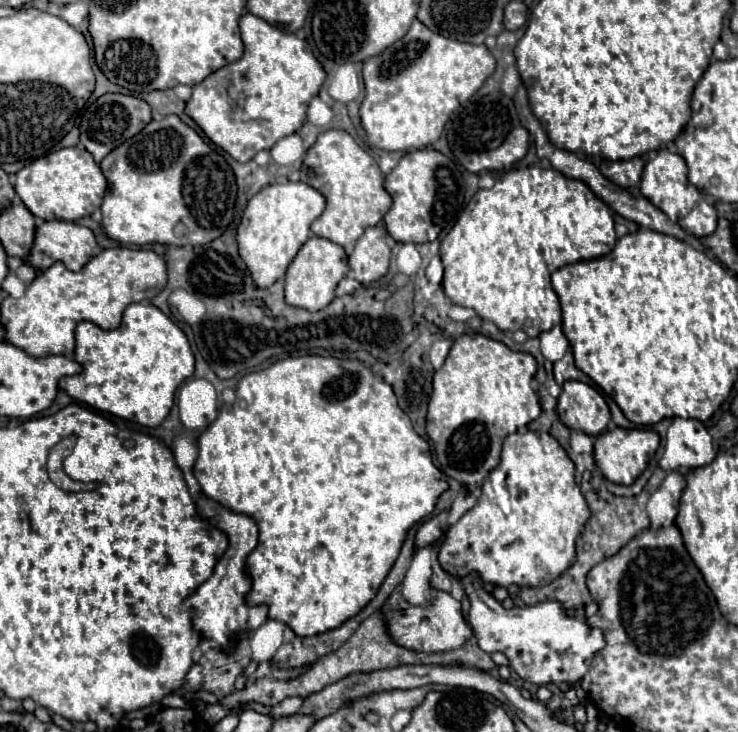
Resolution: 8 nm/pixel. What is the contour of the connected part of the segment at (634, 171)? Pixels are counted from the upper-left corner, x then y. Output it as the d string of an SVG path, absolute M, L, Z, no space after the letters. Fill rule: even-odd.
M636 156L632 160L618 160L618 162L604 160L600 164L602 174L606 178L610 178L614 184L622 186L622 188L628 188L628 186L638 184L638 178L642 174L642 168L644 168L644 160L640 156Z

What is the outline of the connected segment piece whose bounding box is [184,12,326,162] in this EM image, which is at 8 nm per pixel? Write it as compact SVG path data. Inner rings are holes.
M244 14L240 18L244 56L204 78L186 102L186 114L202 132L234 160L248 162L260 150L270 150L280 138L298 132L306 120L306 106L324 84L324 70L306 40L288 34L266 20Z

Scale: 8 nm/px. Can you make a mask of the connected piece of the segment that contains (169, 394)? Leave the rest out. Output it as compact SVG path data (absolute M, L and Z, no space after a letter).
M142 302L130 304L124 310L122 324L116 330L102 330L92 322L80 322L76 328L74 360L82 366L82 372L60 380L60 388L66 390L68 396L86 402L94 410L110 412L118 418L138 422L142 426L160 426L164 422L174 404L176 388L194 372L194 354L190 350L186 334L162 310Z

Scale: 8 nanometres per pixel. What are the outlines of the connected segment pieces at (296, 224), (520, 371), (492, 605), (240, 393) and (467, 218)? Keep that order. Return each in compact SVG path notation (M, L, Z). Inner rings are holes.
M282 182L262 188L248 202L236 230L240 258L246 262L258 288L268 288L286 274L300 246L310 238L310 224L322 214L326 200L312 186L302 182Z
M482 334L458 336L444 366L436 370L426 434L446 474L466 484L468 490L480 486L498 466L504 438L540 416L538 394L530 386L534 374L536 360L530 354L510 350Z
M470 574L460 580L464 586L464 592L470 598L470 612L468 620L472 624L472 630L478 638L478 646L492 652L504 652L510 660L510 666L518 672L518 676L526 682L544 686L550 682L578 682L590 662L594 660L596 652L604 646L604 638L598 630L590 630L586 626L586 618L582 612L576 612L574 616L568 616L560 602L540 602L536 606L526 606L524 614L508 614L508 610L502 608L500 602L492 598L482 588L482 582L476 574Z
M290 356L260 372L246 374L236 386L236 402L224 404L218 418L200 434L194 476L208 498L214 498L222 506L248 514L256 520L260 528L260 542L246 560L246 568L252 578L250 602L268 604L270 618L288 624L296 634L302 636L314 636L340 626L348 618L356 616L376 596L378 586L384 582L386 574L398 558L408 530L432 514L440 494L448 488L440 470L432 462L428 442L414 432L410 418L398 406L392 386L378 378L368 366L364 366L364 362L350 358L340 360L334 356Z
M514 168L496 180L494 188L478 190L454 228L444 236L440 244L444 262L442 286L454 304L476 310L482 320L494 322L500 330L524 330L530 338L536 338L540 332L562 322L560 302L550 282L552 272L578 260L606 256L614 244L616 234L610 208L584 182L566 178L554 168Z

